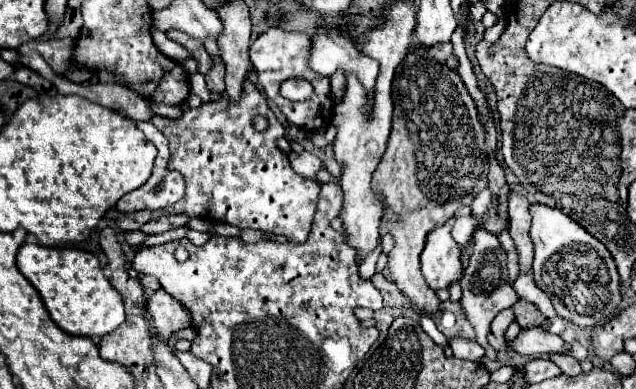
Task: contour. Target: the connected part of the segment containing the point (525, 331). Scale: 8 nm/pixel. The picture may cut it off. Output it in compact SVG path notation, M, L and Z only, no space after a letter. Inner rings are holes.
M523 327L519 335L509 341L505 339L509 351L517 355L545 355L545 353L565 353L563 339L559 335L551 335L541 327Z

